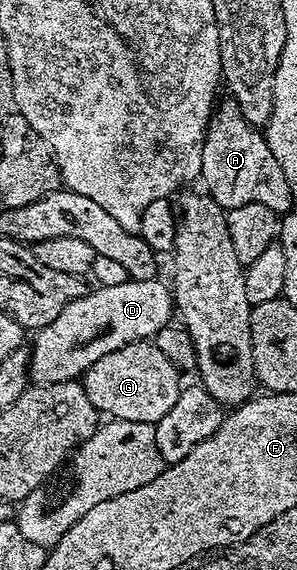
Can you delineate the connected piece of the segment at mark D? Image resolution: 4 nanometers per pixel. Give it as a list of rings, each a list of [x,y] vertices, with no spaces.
[[[160,279],[150,281],[132,281],[117,283],[117,287],[105,287],[104,285],[92,288],[83,296],[73,299],[43,329],[34,334],[35,342],[29,345],[30,352],[30,376],[36,382],[48,385],[49,383],[59,383],[61,381],[74,381],[82,378],[90,365],[95,365],[97,359],[109,355],[109,351],[117,351],[126,345],[132,345],[135,341],[146,341],[154,338],[155,333],[162,328],[170,326],[173,319],[173,289]]]

